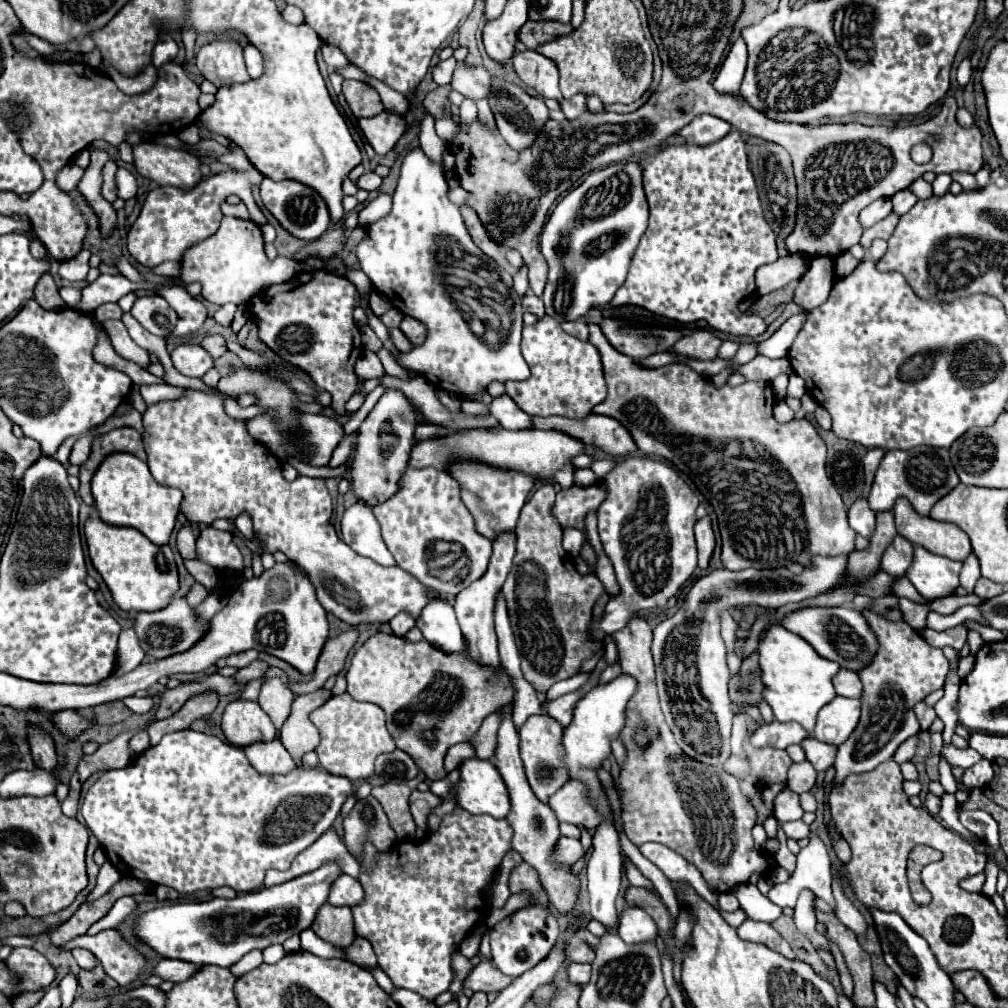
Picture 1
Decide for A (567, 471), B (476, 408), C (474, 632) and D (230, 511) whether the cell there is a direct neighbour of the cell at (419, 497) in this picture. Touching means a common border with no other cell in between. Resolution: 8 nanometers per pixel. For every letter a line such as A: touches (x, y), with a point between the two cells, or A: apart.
A: touches (427, 466)
B: apart
C: touches (482, 575)
D: touches (422, 582)

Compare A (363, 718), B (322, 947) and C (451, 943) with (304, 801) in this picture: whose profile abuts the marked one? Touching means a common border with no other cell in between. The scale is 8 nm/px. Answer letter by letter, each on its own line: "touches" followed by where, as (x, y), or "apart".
A: touches (334, 774)
B: apart
C: apart

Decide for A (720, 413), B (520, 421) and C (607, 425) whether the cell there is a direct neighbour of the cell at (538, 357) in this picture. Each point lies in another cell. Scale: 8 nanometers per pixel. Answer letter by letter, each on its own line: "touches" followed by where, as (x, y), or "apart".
A: touches (603, 374)
B: touches (518, 406)
C: touches (563, 417)

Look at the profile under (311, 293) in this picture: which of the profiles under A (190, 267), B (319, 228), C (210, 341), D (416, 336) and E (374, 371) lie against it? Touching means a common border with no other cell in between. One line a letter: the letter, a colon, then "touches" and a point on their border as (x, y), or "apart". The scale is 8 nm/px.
A: touches (273, 285)
B: apart
C: apart
D: apart
E: touches (354, 365)

